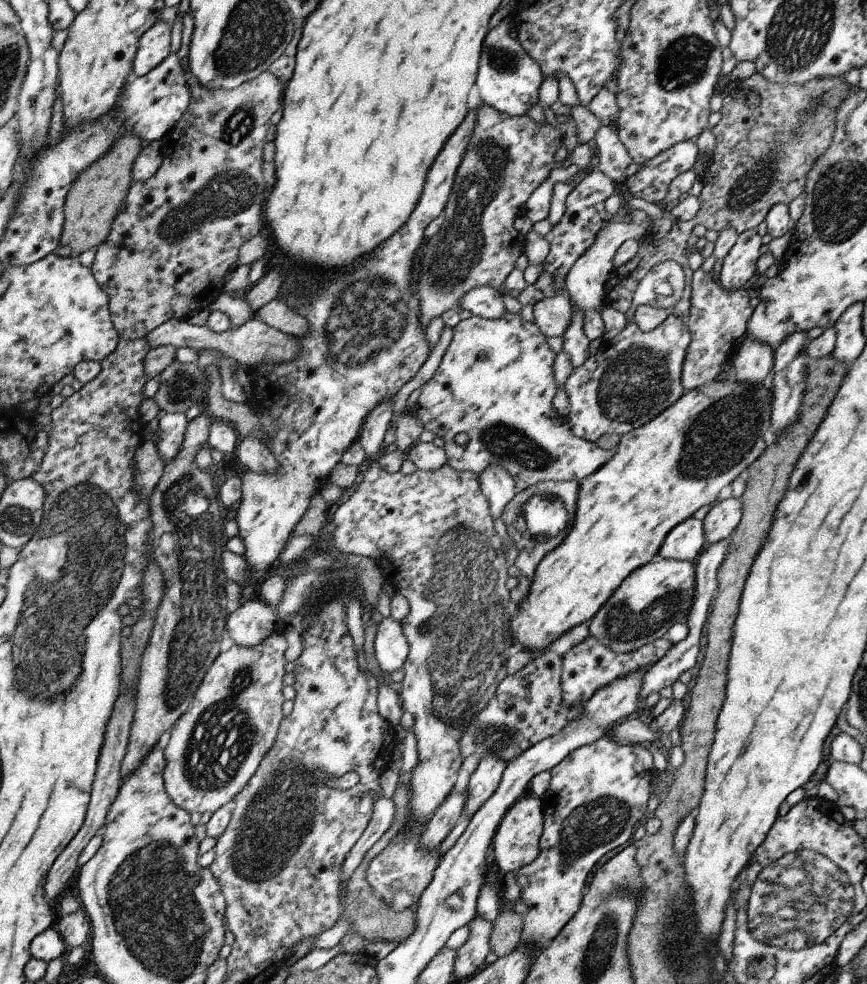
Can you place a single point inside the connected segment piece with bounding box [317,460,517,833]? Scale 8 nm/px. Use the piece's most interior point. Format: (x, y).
(432, 533)

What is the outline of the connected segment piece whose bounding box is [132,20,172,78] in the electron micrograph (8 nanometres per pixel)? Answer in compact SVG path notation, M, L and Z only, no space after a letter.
M161 20L142 36L133 60L133 78L147 75L170 55L170 40L170 26Z

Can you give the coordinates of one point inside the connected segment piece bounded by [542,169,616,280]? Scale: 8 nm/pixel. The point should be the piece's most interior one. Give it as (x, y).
(585, 214)

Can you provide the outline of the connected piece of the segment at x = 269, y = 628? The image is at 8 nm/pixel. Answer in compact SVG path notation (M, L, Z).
M252 598L231 614L227 624L228 634L236 645L254 648L274 633L279 618L272 605Z

